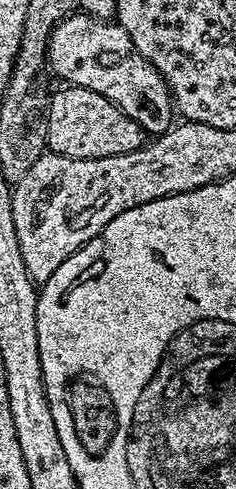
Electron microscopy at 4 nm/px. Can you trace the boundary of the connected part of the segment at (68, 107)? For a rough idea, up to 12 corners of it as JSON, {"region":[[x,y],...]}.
{"region":[[60,87],[47,145],[69,158],[113,158],[145,133],[109,98]]}

